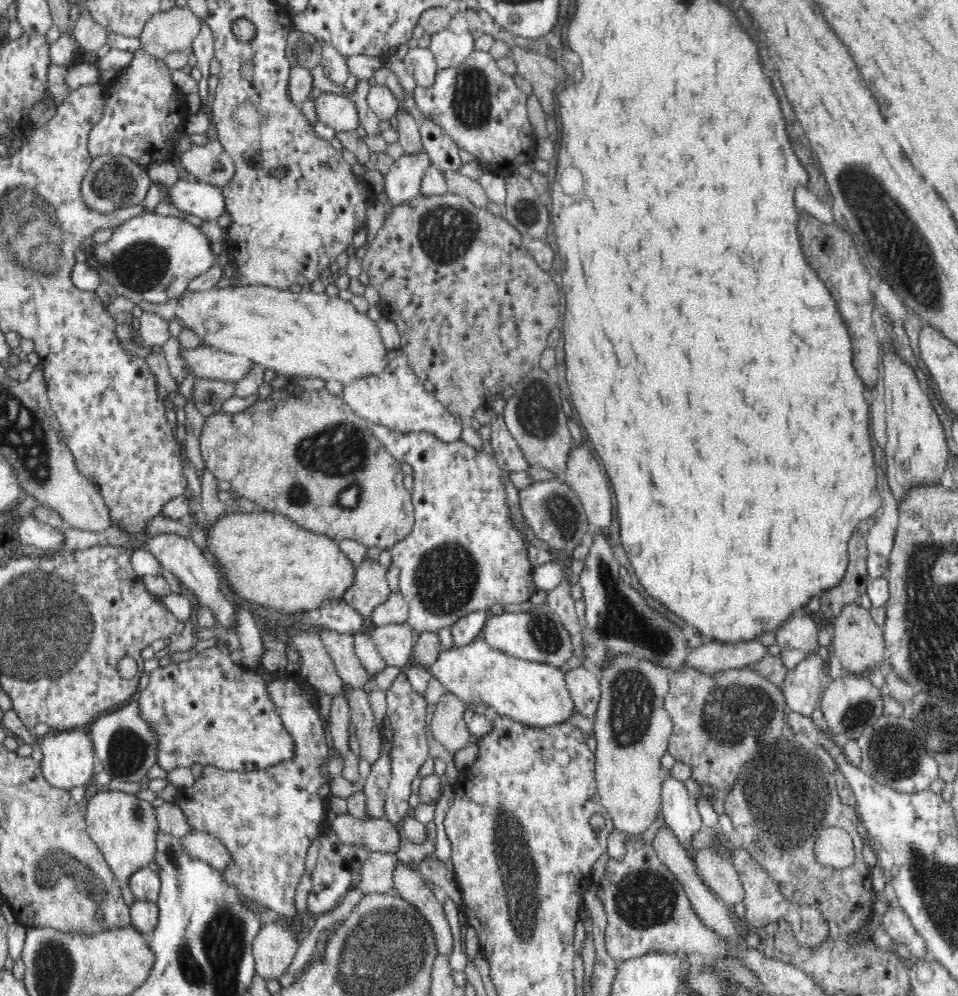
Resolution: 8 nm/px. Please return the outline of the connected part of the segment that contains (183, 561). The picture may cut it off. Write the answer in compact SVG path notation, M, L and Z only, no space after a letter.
M160 532L156 536L148 536L148 546L146 548L152 552L156 559L164 568L167 568L178 578L183 590L188 590L196 596L196 600L205 606L216 619L216 627L224 628L231 632L236 632L236 608L220 590L220 577L214 567L215 563L206 551L190 540L182 540L182 535L174 536L174 533Z

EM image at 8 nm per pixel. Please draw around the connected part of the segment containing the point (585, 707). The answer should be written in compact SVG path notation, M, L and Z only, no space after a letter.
M580 666L565 672L564 678L577 712L594 719L601 695L598 676Z

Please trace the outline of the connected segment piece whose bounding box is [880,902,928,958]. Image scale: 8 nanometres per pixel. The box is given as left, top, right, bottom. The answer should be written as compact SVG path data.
M889 902L888 910L880 918L880 926L890 936L893 948L896 942L900 942L915 958L924 958L928 955L925 940L918 934L906 913L896 903Z

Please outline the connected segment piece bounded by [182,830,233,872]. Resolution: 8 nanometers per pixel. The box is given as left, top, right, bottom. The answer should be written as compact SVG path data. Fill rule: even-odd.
M193 830L182 837L183 846L189 856L210 864L211 867L221 872L228 864L233 862L230 850L208 831Z

